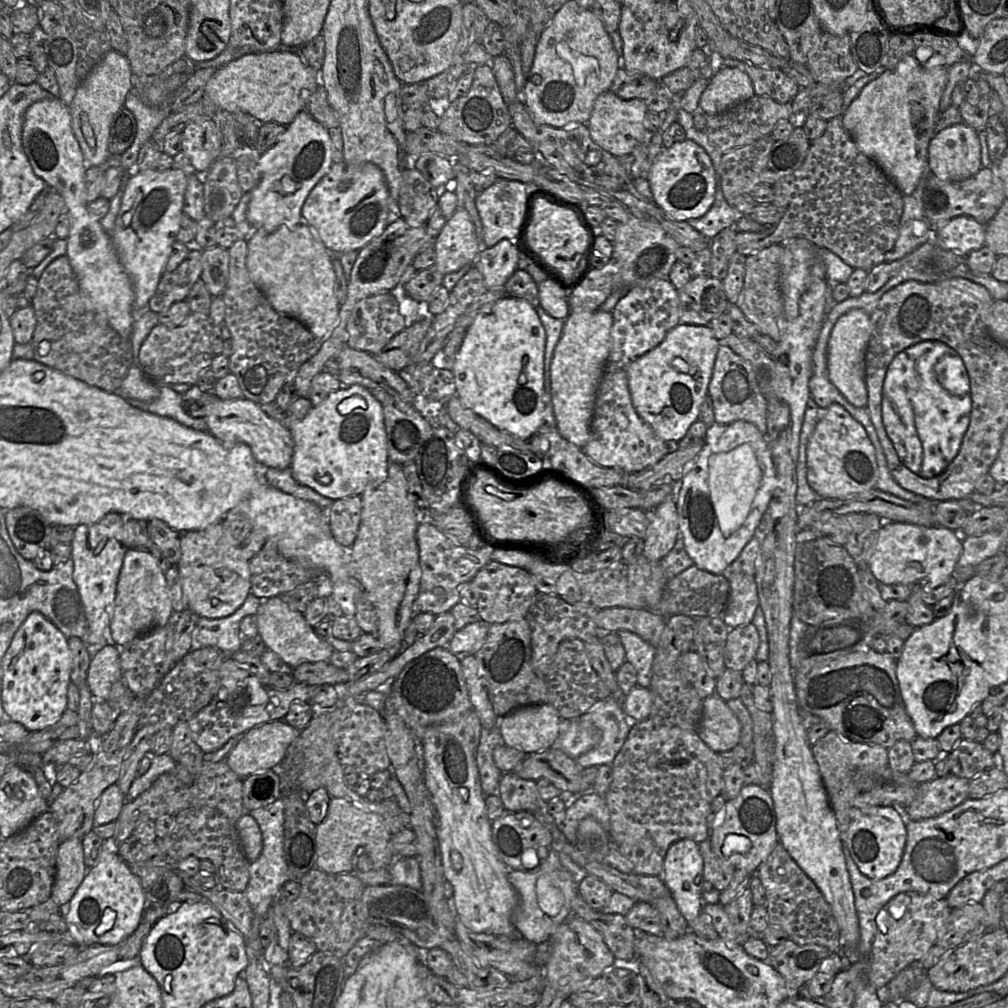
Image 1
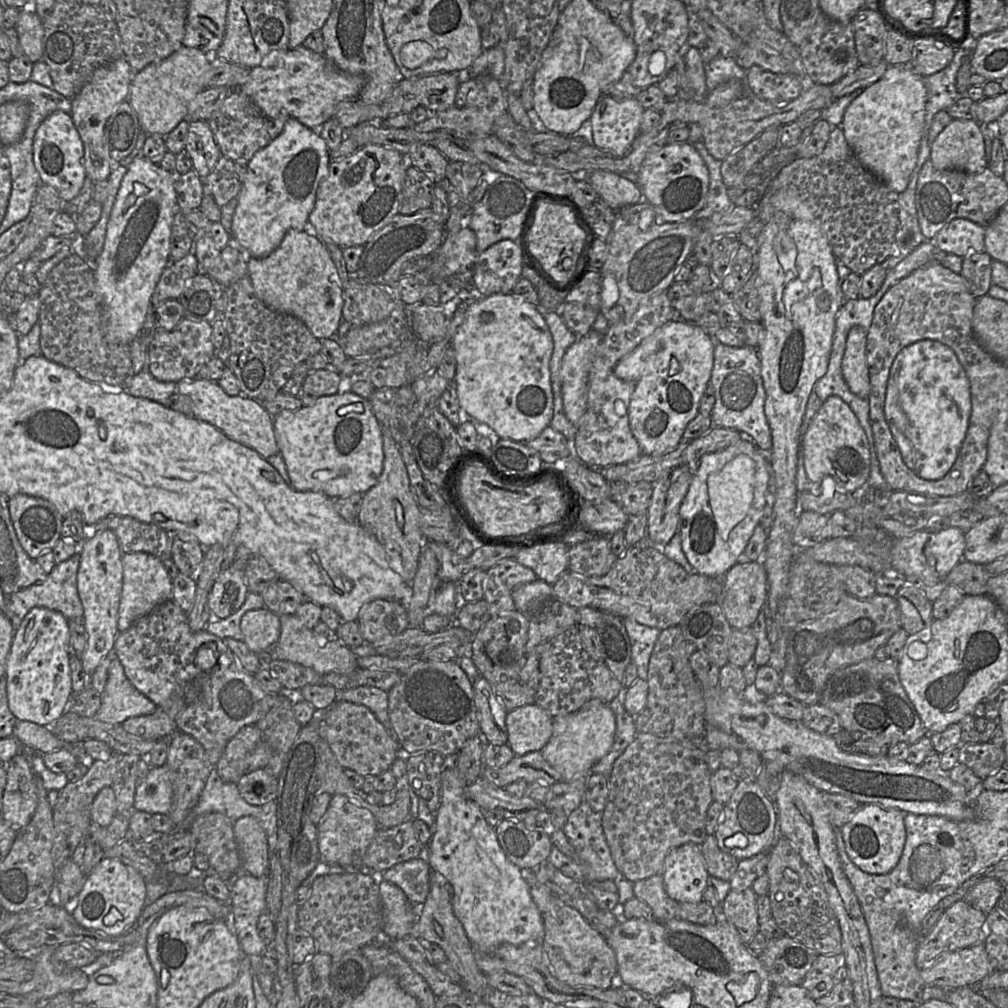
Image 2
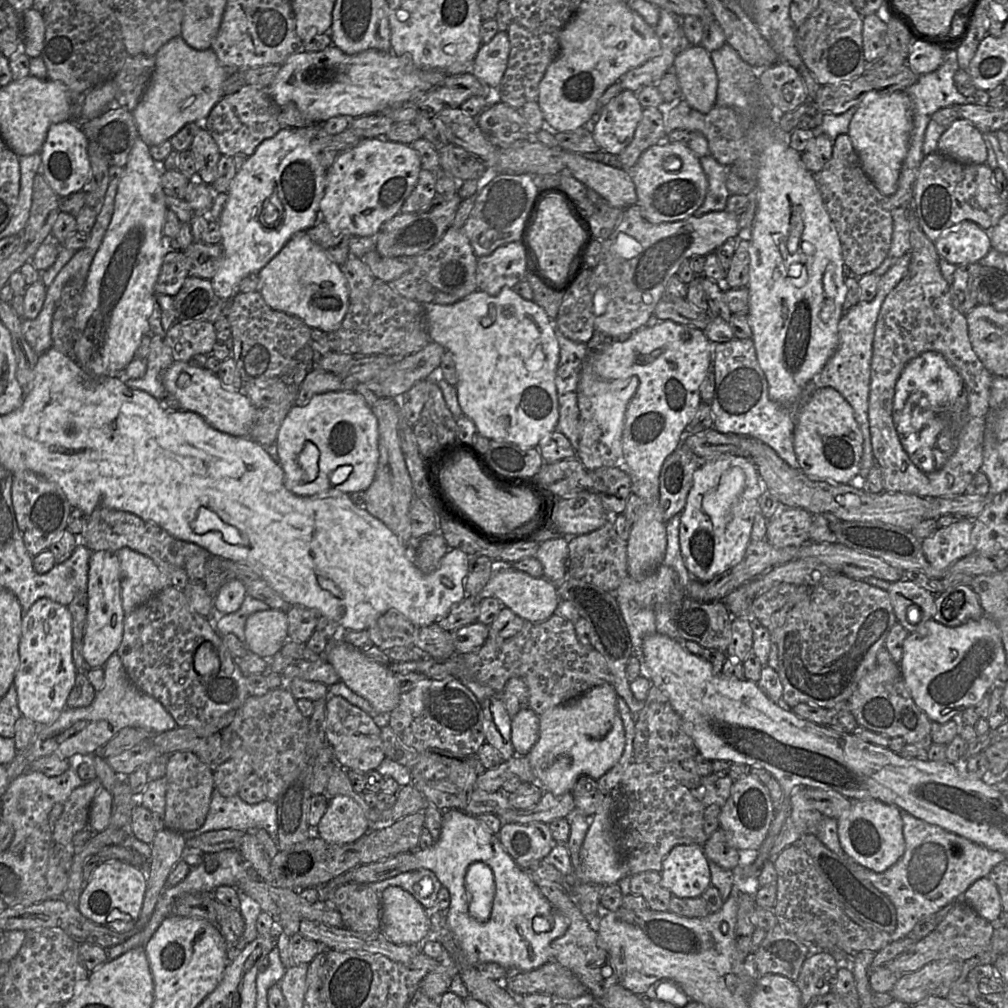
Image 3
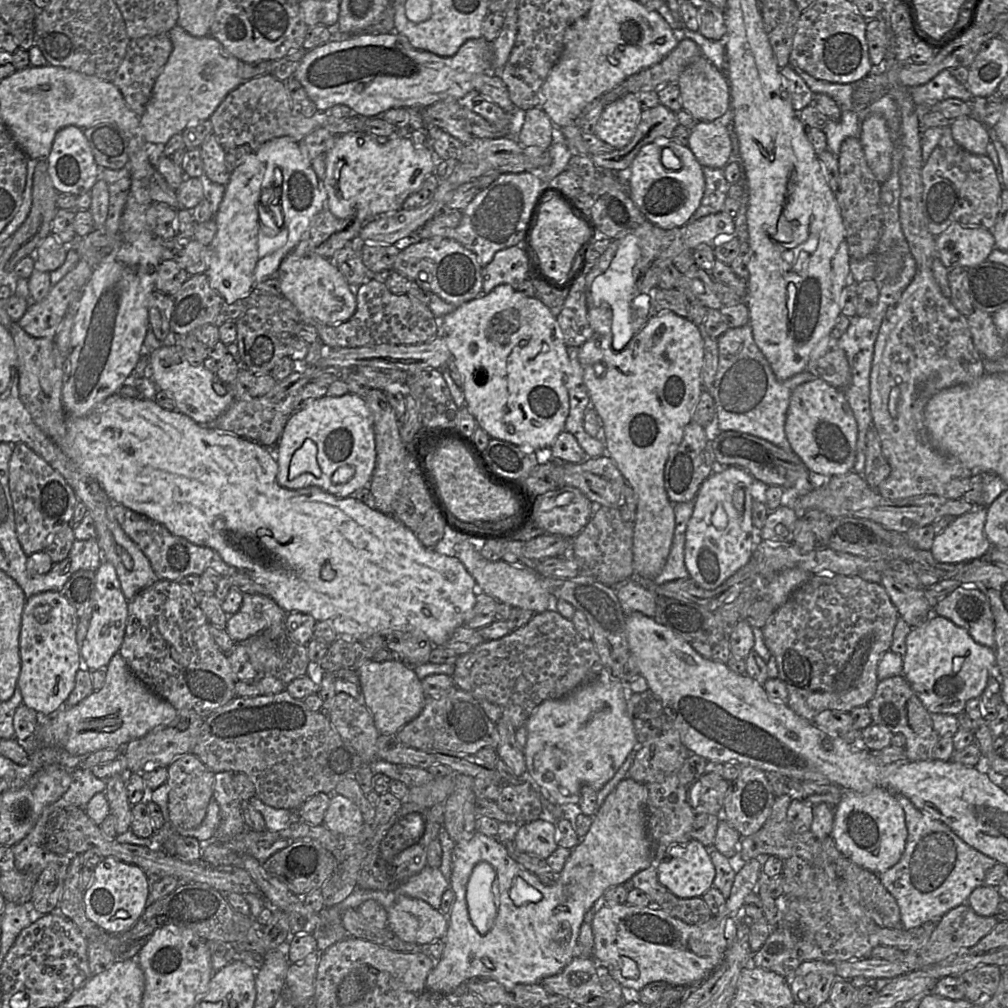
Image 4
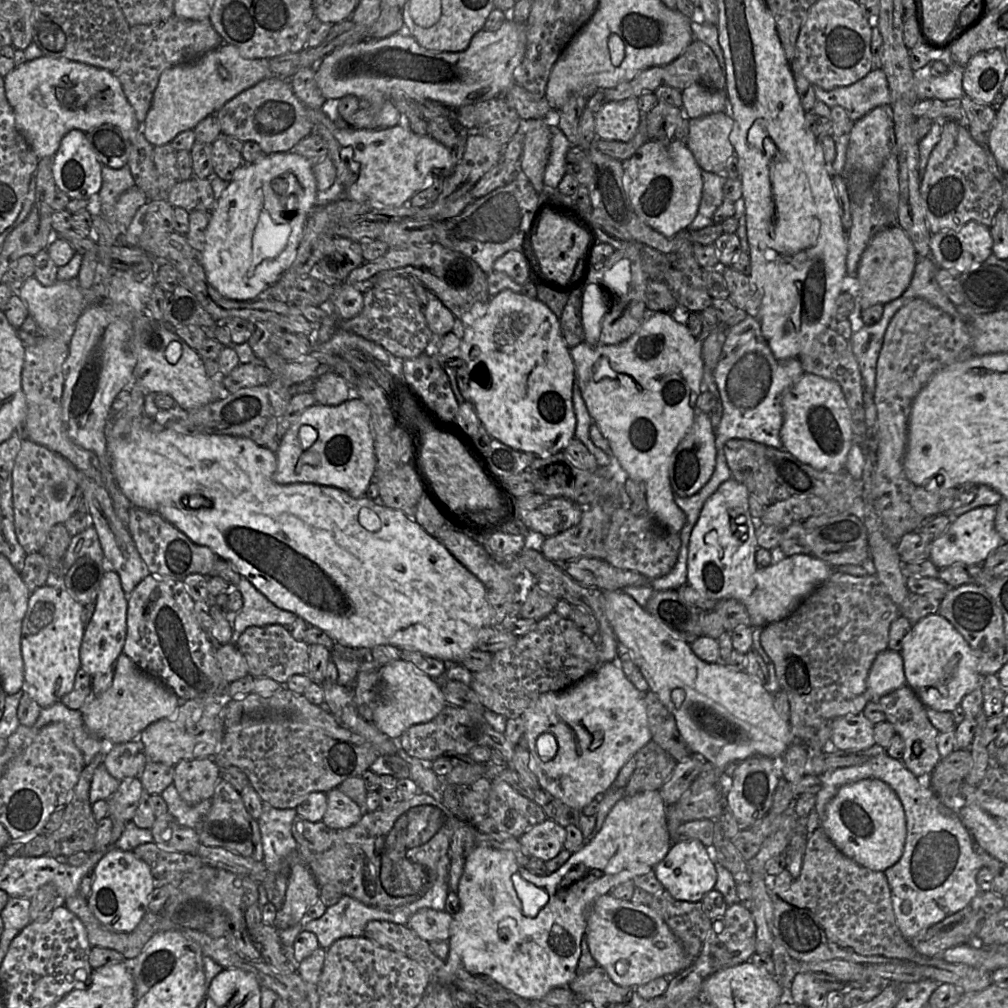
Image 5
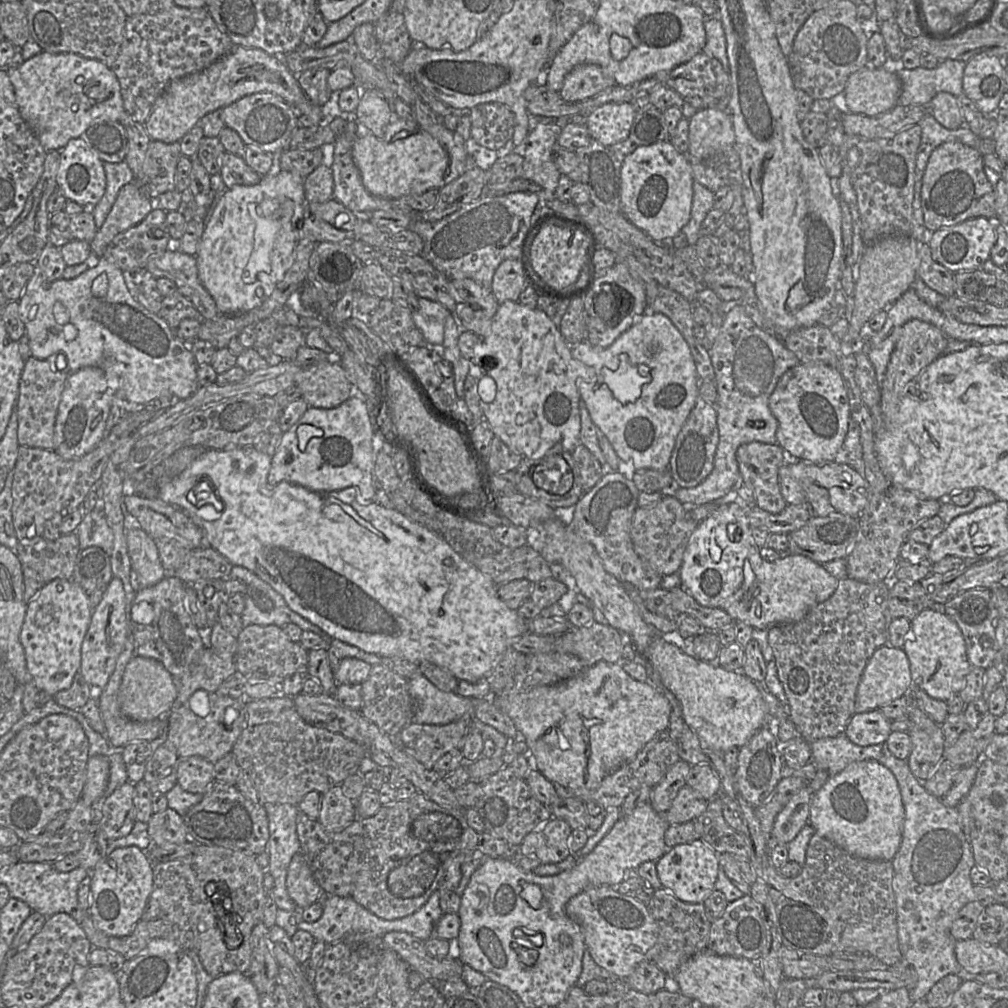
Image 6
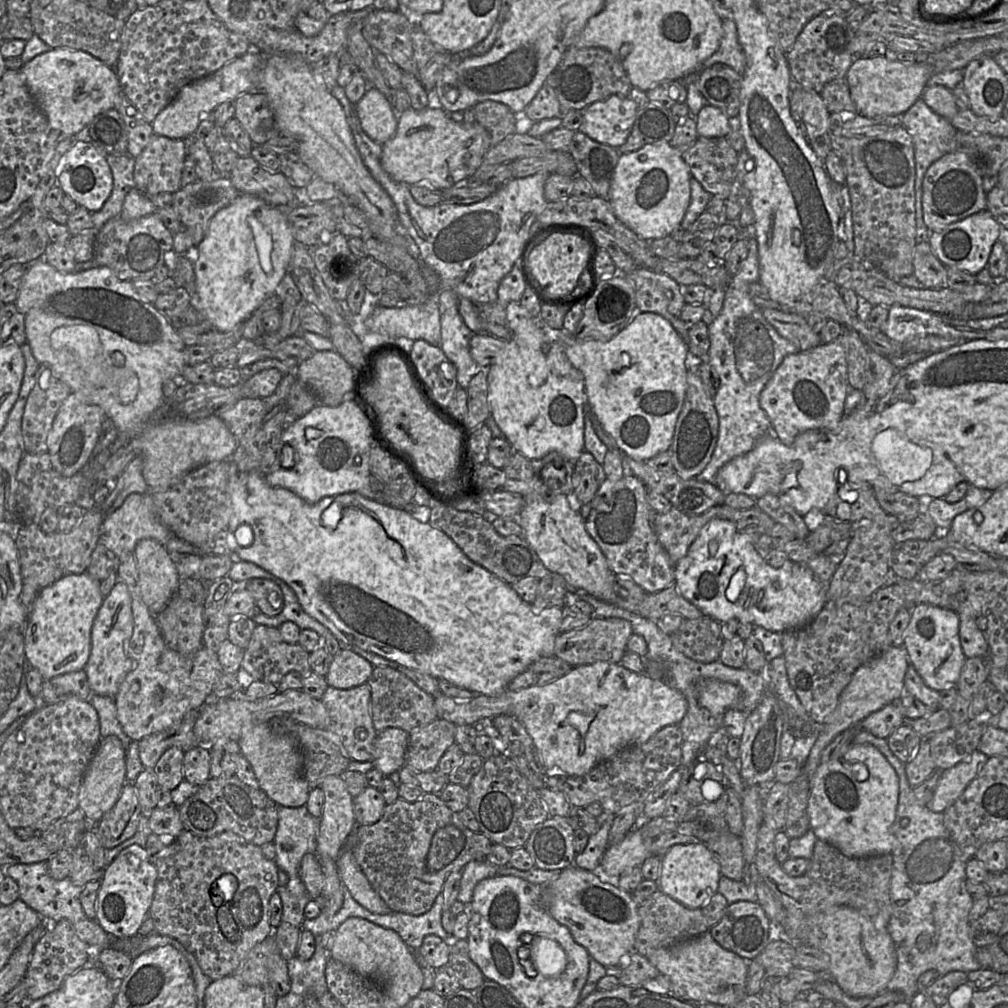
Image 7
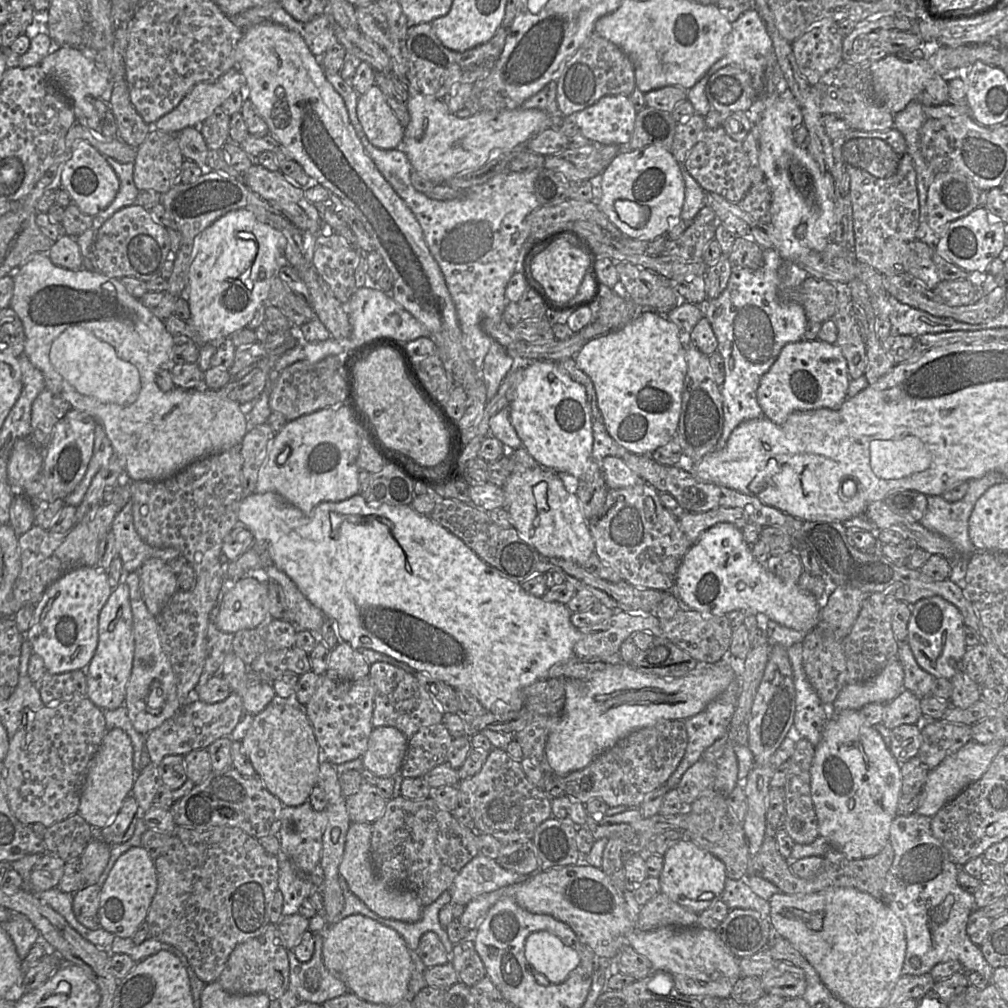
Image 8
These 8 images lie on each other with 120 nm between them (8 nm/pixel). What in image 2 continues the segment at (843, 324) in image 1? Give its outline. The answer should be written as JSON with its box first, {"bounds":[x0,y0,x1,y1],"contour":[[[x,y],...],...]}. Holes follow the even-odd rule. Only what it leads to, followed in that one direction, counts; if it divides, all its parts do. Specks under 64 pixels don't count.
{"bounds":[842,326,871,398],"contour":[[[860,326],[849,330],[842,359],[844,380],[850,391],[861,398],[868,398],[871,390],[866,361],[867,333]]]}

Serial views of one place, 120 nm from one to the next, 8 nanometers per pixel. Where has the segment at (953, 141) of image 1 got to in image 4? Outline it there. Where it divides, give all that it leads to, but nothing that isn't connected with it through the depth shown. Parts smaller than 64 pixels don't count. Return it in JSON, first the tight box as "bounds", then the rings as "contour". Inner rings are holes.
{"bounds":[950,117,990,155],"contour":[[[958,117],[950,124],[954,140],[966,151],[977,155],[987,155],[990,136],[988,127],[976,118]]]}

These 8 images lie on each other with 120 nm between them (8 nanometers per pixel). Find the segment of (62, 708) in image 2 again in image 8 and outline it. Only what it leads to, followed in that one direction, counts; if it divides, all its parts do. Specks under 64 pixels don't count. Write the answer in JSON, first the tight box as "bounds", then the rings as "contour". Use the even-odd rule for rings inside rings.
{"bounds":[24,567,111,674],"contour":[[[80,567],[73,569],[54,583],[43,593],[36,604],[29,630],[24,634],[30,642],[33,653],[43,658],[45,669],[51,674],[60,674],[87,667],[98,645],[99,614],[111,595],[107,571],[97,567]]]}

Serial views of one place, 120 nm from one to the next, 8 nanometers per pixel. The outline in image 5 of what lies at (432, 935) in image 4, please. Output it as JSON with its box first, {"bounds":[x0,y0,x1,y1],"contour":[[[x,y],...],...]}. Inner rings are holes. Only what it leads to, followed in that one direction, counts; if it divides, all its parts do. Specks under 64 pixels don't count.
{"bounds":[406,908,453,943],"contour":[[[421,908],[409,918],[406,926],[429,943],[449,938],[452,919],[453,917],[444,910]]]}

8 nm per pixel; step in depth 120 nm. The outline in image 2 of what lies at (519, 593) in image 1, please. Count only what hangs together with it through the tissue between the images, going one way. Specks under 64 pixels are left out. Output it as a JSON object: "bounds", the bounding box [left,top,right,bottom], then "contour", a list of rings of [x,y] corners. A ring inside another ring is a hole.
{"bounds":[484,558,538,616],"contour":[[[505,558],[486,571],[484,597],[491,616],[516,610],[513,590],[524,583],[538,579],[536,573],[520,564],[515,558]]]}

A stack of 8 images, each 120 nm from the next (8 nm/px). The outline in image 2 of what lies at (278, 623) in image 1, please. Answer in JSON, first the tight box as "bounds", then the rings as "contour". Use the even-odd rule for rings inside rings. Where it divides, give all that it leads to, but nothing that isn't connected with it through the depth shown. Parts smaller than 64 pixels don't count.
{"bounds":[270,615,358,675],"contour":[[[278,615],[280,620],[280,636],[275,645],[270,649],[270,655],[274,660],[284,660],[298,663],[312,668],[317,673],[325,675],[337,673],[349,675],[358,668],[358,656],[350,650],[341,640],[326,640],[307,628],[295,615]]]}

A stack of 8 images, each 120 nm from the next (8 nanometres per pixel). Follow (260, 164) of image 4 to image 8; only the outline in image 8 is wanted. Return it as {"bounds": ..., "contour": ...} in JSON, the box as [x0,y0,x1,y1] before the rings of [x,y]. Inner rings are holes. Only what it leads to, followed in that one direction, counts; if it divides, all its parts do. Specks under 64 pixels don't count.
{"bounds":[184,209,287,343],"contour":[[[239,209],[226,213],[225,215],[218,218],[213,224],[207,227],[200,234],[194,257],[189,268],[184,297],[186,298],[190,309],[190,318],[187,323],[197,331],[204,343],[209,343],[218,339],[230,339],[230,337],[236,332],[247,328],[248,324],[254,317],[256,310],[261,305],[267,305],[267,299],[271,288],[272,279],[277,275],[277,271],[280,266],[282,264],[287,264],[284,258],[285,247],[286,238],[280,230],[275,229],[267,223],[259,221],[251,211],[246,209]]]}

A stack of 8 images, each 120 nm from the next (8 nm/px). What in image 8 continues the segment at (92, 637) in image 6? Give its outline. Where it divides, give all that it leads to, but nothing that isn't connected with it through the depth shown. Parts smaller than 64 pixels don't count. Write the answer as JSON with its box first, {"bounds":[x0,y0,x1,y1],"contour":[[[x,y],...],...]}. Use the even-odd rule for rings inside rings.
{"bounds":[81,582,134,710],"contour":[[[120,582],[112,591],[99,614],[95,654],[89,665],[81,669],[86,675],[86,696],[102,710],[114,710],[124,704],[126,686],[132,671],[134,635],[129,593],[126,582]]]}

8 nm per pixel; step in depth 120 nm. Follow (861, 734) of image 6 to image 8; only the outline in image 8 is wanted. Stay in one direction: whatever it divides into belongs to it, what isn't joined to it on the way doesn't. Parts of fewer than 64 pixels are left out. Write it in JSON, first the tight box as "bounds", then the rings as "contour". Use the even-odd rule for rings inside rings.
{"bounds":[882,690,923,730],"contour":[[[903,690],[894,700],[886,703],[882,724],[890,730],[904,724],[920,725],[923,721],[921,698]]]}

